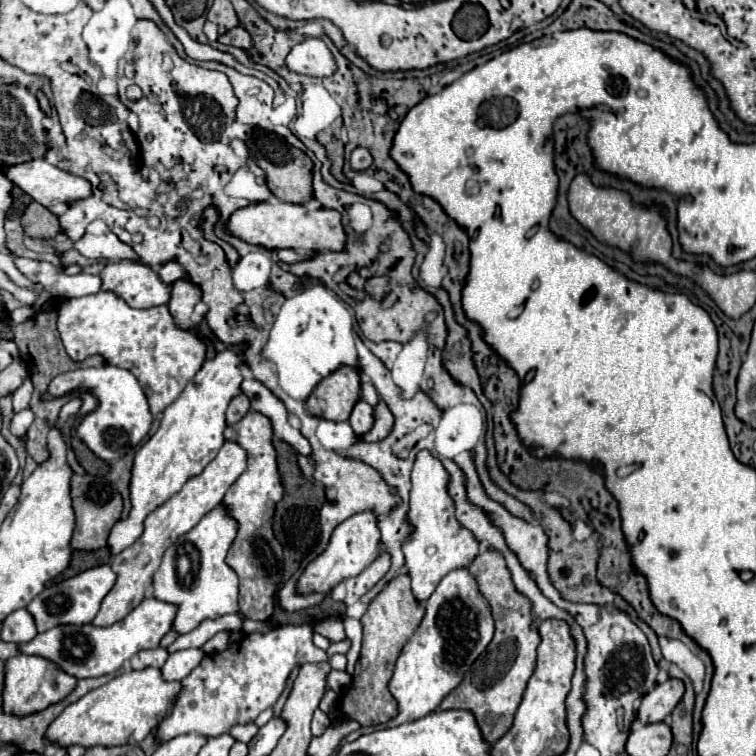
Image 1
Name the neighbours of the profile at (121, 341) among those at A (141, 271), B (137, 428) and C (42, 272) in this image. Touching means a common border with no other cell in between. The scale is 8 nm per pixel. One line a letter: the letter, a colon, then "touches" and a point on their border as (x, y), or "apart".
A: touches (127, 303)
B: touches (137, 382)
C: touches (78, 296)

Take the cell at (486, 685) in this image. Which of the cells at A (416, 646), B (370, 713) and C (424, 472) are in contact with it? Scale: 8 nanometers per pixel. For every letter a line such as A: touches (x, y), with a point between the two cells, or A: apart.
A: touches (489, 608)
B: apart
C: touches (473, 559)

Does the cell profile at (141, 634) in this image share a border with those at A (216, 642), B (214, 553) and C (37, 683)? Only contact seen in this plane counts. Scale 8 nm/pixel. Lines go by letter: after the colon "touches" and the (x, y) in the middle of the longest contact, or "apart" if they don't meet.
A: apart
B: touches (167, 602)
C: touches (51, 662)

